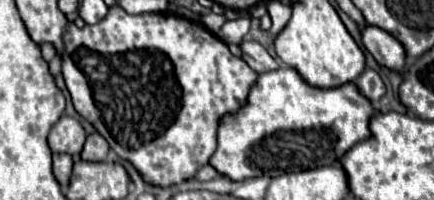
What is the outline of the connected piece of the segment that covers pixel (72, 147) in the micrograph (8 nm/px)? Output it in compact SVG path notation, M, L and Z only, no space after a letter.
M62 116L48 134L48 144L52 152L64 152L64 154L80 154L86 140L86 132L82 124L76 118Z

